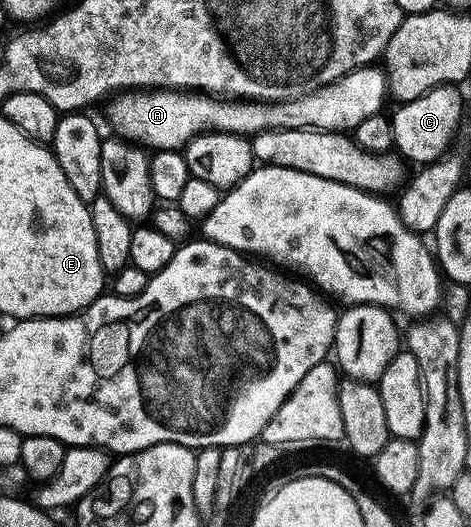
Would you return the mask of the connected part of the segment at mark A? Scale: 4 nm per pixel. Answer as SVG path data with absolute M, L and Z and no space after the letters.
M374 65L357 67L339 79L310 89L318 91L298 95L295 99L282 99L279 103L249 103L246 99L225 103L222 97L210 93L183 93L178 89L138 89L133 93L118 93L110 103L110 123L114 126L115 136L135 145L163 151L185 148L194 136L207 131L226 131L229 135L243 137L253 137L259 131L305 127L316 131L350 133L360 125L360 121L379 114L383 110L382 102L388 99L383 72L376 68Z

